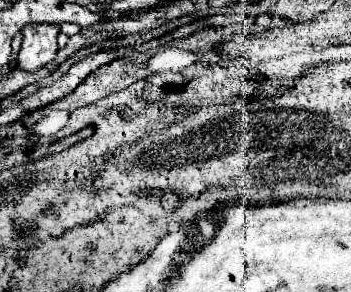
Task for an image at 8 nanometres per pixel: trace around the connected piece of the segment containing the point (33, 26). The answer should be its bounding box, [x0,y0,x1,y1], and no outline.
[18,23,60,71]

